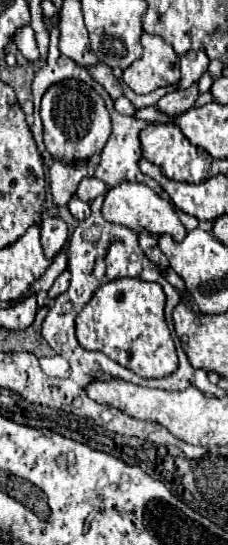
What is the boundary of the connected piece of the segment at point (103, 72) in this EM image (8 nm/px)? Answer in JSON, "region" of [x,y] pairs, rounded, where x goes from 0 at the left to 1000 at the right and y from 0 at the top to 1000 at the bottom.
{"region":[[[421,116],[421,119],[368,123],[368,127],[395,134],[395,141],[404,141],[421,152],[439,152],[439,156],[474,167],[474,174],[482,174],[491,182],[509,182],[509,178],[535,174],[535,160],[526,160],[518,145],[500,141],[491,127],[474,127],[474,119],[456,119],[456,116]]]}

